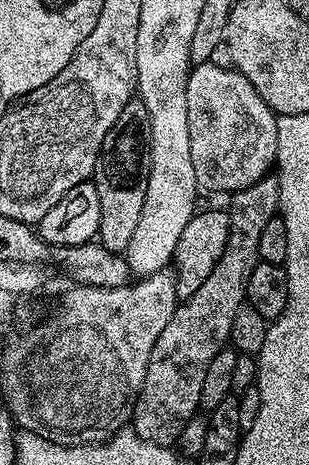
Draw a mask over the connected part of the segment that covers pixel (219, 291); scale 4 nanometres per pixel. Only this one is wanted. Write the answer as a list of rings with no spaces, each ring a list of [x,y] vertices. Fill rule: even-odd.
[[[268,173],[253,185],[234,192],[230,196],[229,206],[229,241],[225,241],[225,253],[221,253],[221,261],[213,265],[213,273],[201,284],[201,289],[193,293],[193,297],[182,300],[175,308],[173,317],[169,317],[169,325],[161,329],[161,337],[157,337],[157,345],[153,345],[153,353],[149,357],[149,365],[145,373],[145,381],[141,393],[135,402],[135,412],[131,415],[130,426],[136,435],[153,445],[170,447],[178,444],[181,429],[200,410],[201,384],[205,382],[205,373],[209,373],[209,364],[213,357],[228,346],[233,329],[233,317],[237,309],[244,306],[249,285],[249,273],[261,262],[257,245],[261,242],[261,229],[271,219],[276,218],[279,210],[279,181],[274,174]]]

